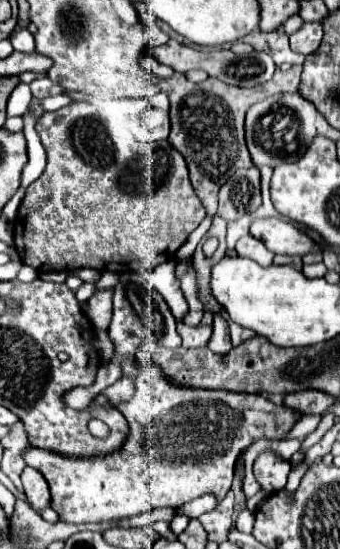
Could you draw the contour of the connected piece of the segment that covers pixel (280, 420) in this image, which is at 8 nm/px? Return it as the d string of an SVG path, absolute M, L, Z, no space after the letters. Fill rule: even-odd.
M132 357L122 365L122 373L136 375L138 381L134 397L118 407L118 411L126 417L130 425L130 439L120 451L90 459L58 457L56 453L38 447L30 447L24 453L24 461L30 467L42 471L44 479L48 481L52 493L50 507L60 515L60 521L64 523L100 523L108 519L134 517L158 507L180 507L204 493L214 493L218 499L222 499L230 489L236 457L260 437L284 439L296 425L296 421L302 419L302 413L294 413L294 409L286 409L286 405L274 405L260 393L228 393L174 387L166 381L156 365L148 365L144 371L136 371ZM162 445L166 445L166 449L174 449L174 457L164 453Z

